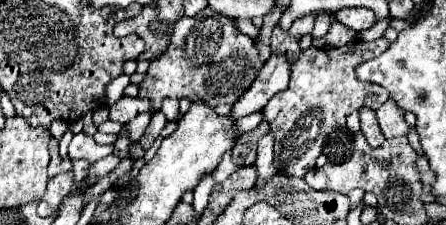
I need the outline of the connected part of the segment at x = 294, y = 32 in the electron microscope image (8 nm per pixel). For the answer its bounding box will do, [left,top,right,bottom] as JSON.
[287,17,313,39]

